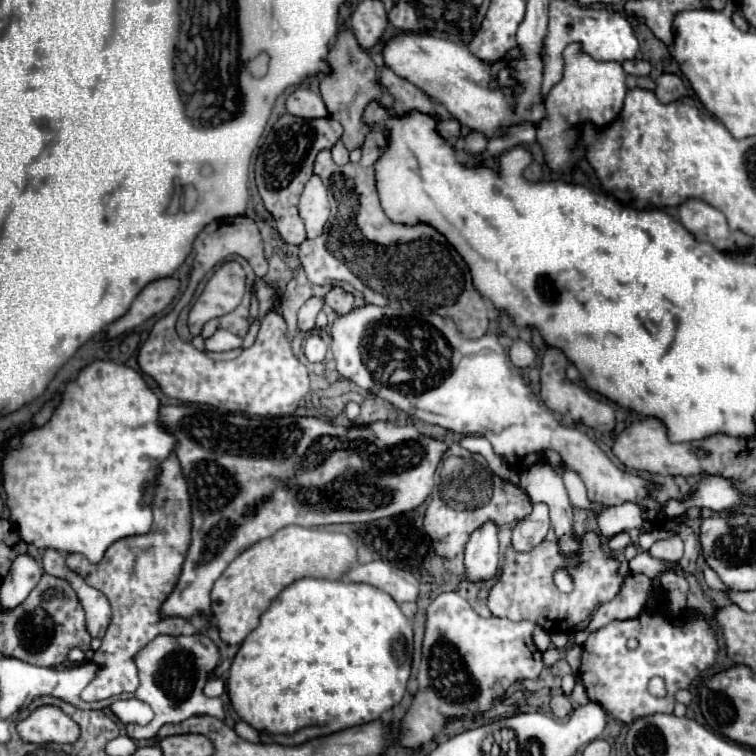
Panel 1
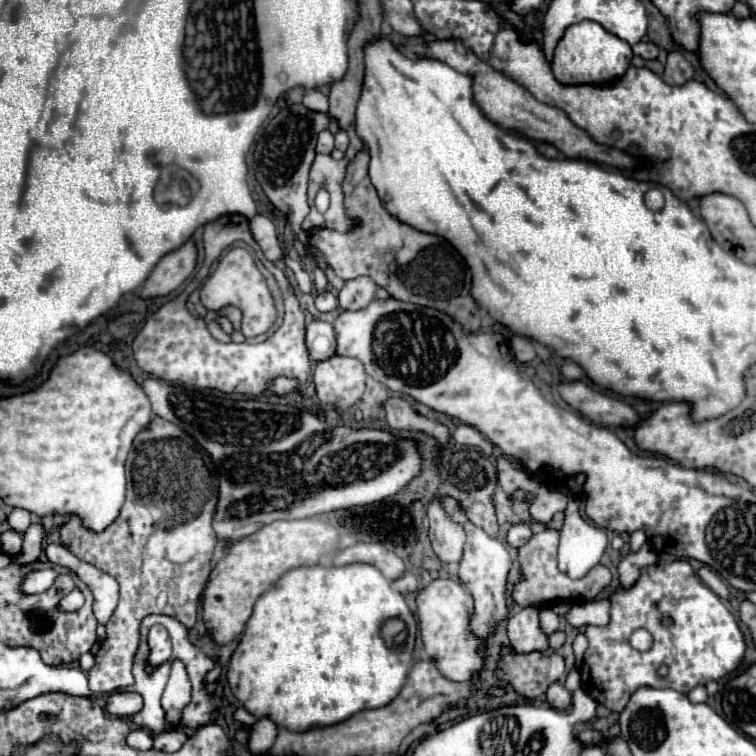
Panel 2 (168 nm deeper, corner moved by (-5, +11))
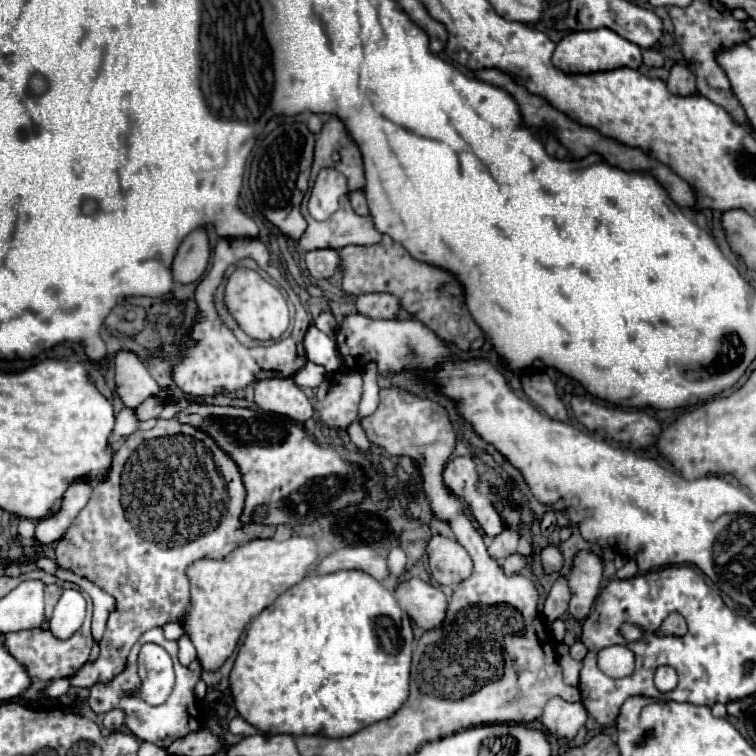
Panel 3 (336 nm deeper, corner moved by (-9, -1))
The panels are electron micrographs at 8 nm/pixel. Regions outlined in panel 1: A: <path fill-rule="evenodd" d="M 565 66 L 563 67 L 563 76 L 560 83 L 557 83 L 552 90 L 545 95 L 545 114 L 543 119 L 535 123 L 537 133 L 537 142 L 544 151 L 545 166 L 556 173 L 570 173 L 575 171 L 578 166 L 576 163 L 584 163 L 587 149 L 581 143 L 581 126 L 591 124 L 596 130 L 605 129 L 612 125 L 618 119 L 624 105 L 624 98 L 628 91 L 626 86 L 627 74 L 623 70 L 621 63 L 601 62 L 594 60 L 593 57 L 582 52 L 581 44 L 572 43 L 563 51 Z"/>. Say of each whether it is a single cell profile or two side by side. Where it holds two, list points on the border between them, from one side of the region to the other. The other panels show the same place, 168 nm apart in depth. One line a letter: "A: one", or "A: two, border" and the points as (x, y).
A: one

